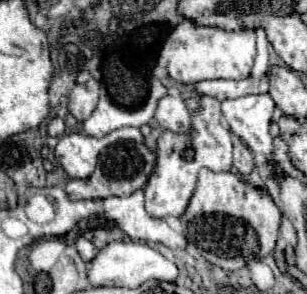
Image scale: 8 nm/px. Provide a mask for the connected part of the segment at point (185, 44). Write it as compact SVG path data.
M191 20L179 22L167 36L159 64L167 68L169 76L181 84L195 84L199 80L243 80L249 76L255 60L255 32L239 30L225 32L221 28L195 26Z

